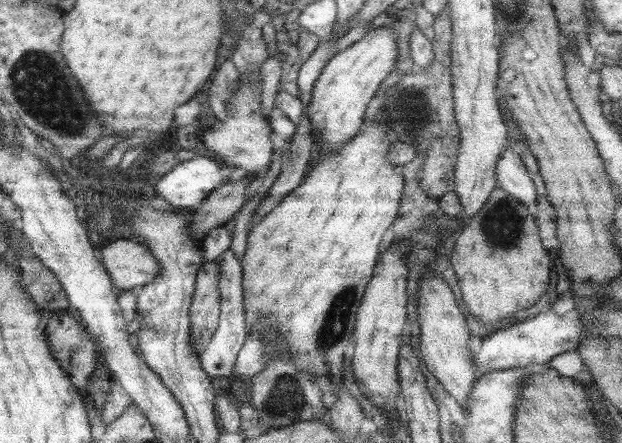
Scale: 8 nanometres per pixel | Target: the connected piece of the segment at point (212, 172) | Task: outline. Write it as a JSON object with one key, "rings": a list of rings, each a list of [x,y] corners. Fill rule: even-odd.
{"rings":[[[195,156],[177,164],[155,184],[154,194],[179,210],[197,210],[209,194],[222,184],[221,166],[215,159]]]}

